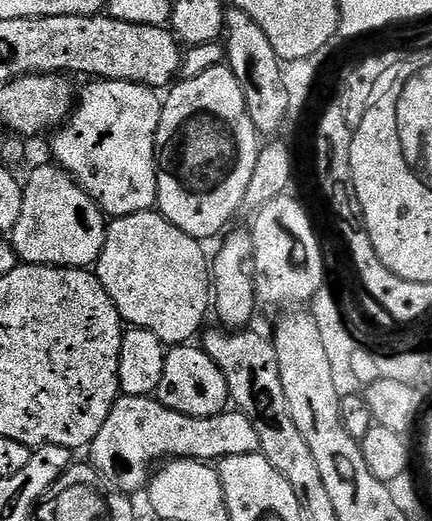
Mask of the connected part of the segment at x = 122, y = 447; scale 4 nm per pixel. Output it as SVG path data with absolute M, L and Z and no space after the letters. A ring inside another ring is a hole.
M121 394L116 397L106 422L102 422L102 430L93 438L91 452L92 467L101 476L110 478L112 487L119 492L133 494L139 488L147 489L154 469L161 462L171 459L219 462L228 456L255 456L260 452L260 443L258 430L254 430L254 422L250 422L245 412L225 410L210 418L194 418L170 410L159 398Z

